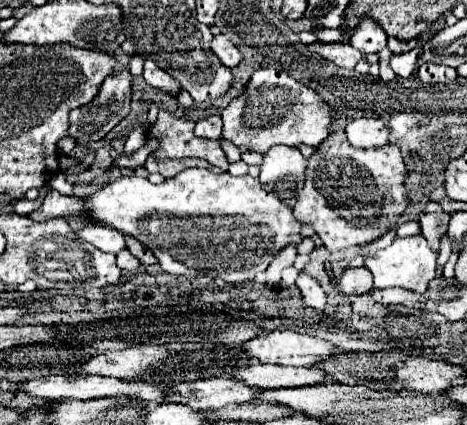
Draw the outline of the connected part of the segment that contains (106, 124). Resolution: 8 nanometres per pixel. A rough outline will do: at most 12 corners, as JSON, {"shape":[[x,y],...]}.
{"shape":[[129,69],[71,111],[69,137],[103,139],[131,111]]}

